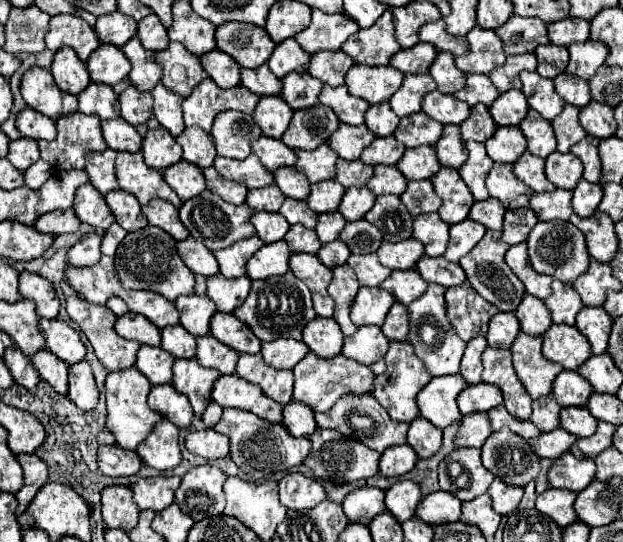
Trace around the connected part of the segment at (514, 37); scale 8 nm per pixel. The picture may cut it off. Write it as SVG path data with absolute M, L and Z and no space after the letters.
M511 16L495 32L503 40L505 54L533 52L539 44L549 44L551 42L549 36L547 36L547 24L539 18Z

